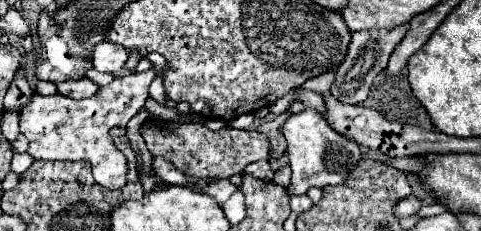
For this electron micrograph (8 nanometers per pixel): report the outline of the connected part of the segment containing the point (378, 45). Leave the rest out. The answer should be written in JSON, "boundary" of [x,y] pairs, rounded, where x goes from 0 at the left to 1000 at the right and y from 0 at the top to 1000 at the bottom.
{"boundary":[[[850,95],[830,104],[821,121],[771,121],[771,130],[734,139],[734,165],[730,165],[730,190],[726,190],[726,216],[721,216],[721,251],[701,294],[696,355],[688,372],[688,407],[705,442],[730,442],[730,450],[755,442],[763,424],[763,407],[767,407],[775,338],[805,286],[805,260],[809,260],[813,225],[842,165],[846,130],[850,130]]]}

